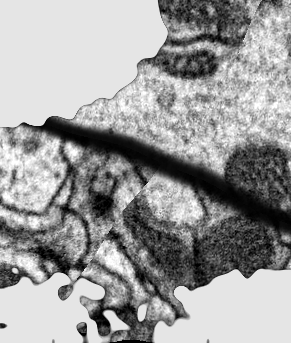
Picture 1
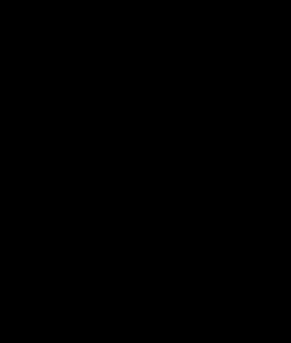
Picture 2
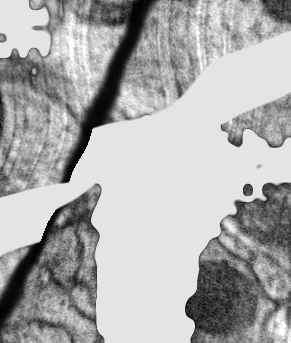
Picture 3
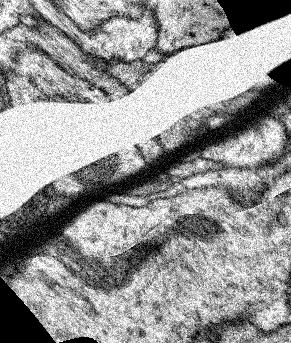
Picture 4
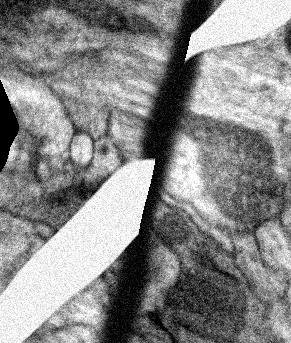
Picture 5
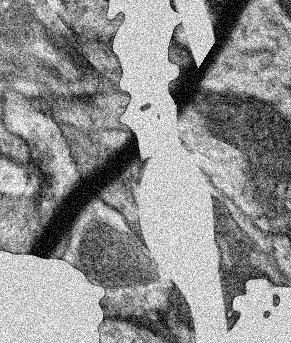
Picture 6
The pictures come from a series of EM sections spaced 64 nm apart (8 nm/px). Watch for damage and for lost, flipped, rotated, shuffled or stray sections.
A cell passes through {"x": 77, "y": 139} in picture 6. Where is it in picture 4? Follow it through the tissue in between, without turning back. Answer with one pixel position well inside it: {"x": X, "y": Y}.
{"x": 183, "y": 170}

